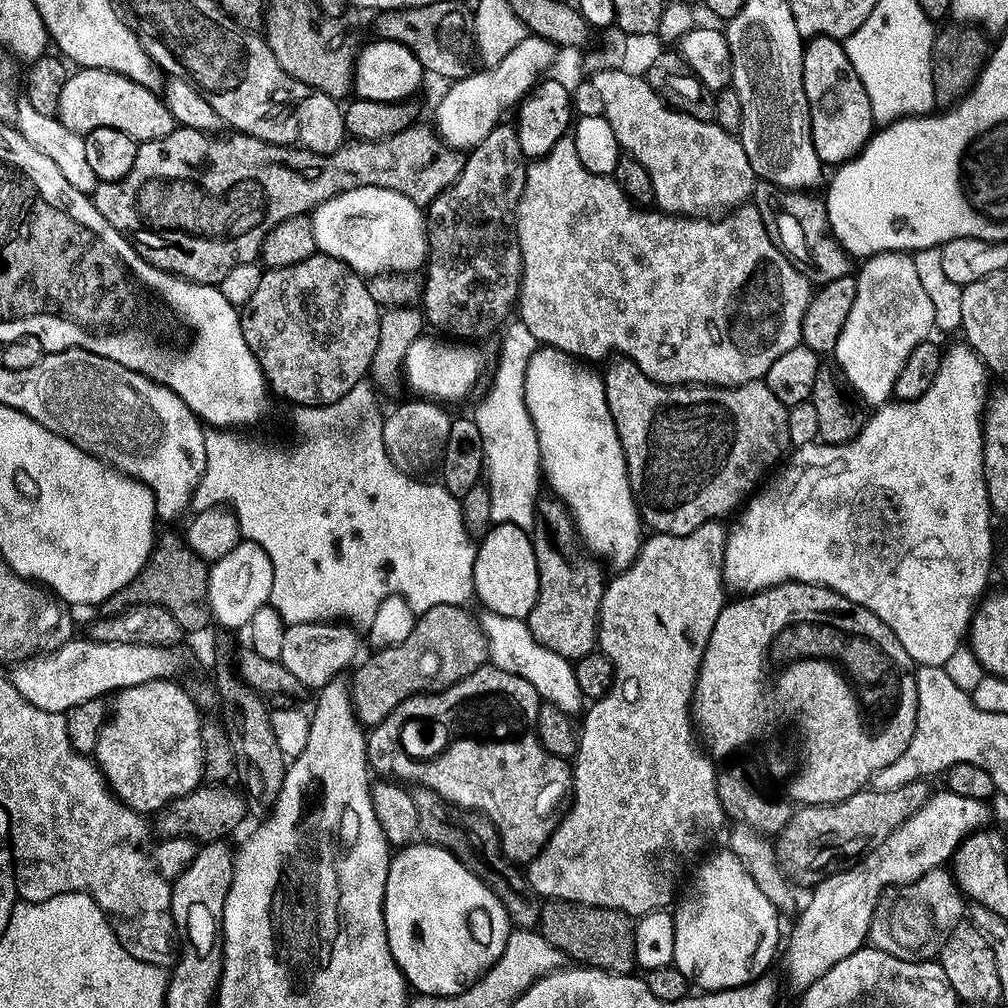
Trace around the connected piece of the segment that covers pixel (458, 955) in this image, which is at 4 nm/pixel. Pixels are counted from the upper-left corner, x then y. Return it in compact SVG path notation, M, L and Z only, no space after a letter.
M413 842L407 846L401 847L400 852L391 859L388 867L388 882L386 894L384 895L384 921L386 922L386 938L390 946L390 954L394 962L402 970L404 979L417 993L426 996L453 996L467 988L469 983L481 974L487 972L488 968L502 954L502 950L508 941L509 932L513 931L514 925L508 919L504 903L500 900L497 889L491 888L482 877L476 872L471 872L462 861L459 860L457 853L450 848L442 848L439 844L430 844L427 842Z

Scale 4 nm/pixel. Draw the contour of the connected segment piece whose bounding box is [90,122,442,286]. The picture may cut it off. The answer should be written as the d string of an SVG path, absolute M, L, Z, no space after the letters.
M417 122L402 130L402 134L394 134L385 140L348 142L335 152L321 154L304 148L271 144L262 138L243 134L222 136L177 126L166 138L143 141L137 147L130 174L121 180L97 183L90 195L92 204L110 226L123 229L124 224L128 224L127 231L140 259L161 272L171 272L189 282L216 286L230 267L228 244L240 243L252 255L249 257L259 257L264 237L276 224L292 217L303 217L310 213L311 208L319 209L340 192L373 184L415 197L419 188L427 186L432 159L442 148L433 129L429 125L428 128L423 122Z

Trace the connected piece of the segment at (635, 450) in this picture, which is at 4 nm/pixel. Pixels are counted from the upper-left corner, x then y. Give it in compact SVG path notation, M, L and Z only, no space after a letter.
M616 358L616 361L602 372L604 385L604 397L608 403L608 409L612 415L612 421L616 427L616 433L620 439L620 445L626 458L628 467L628 481L632 487L632 493L636 496L636 502L645 525L652 527L651 531L656 534L670 534L681 536L698 530L698 526L723 521L723 516L728 516L732 511L735 513L757 491L760 479L775 466L785 455L784 448L788 443L788 409L760 380L750 381L748 384L740 384L736 387L715 386L673 386L661 387L646 374L640 372L638 366L627 358Z

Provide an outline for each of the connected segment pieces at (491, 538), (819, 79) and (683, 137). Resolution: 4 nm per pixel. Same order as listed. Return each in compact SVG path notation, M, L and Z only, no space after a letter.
M493 523L476 550L472 590L475 599L480 599L487 611L506 618L525 619L539 594L538 562L532 536L516 525Z
M829 36L811 37L804 45L802 78L808 95L812 149L821 162L829 160L832 166L852 159L870 139L870 113L868 95L844 52L843 43Z
M607 70L604 72L597 72L591 77L594 88L598 90L602 98L602 106L604 107L603 117L608 120L609 126L616 135L617 142L625 153L628 152L633 161L642 165L646 170L646 174L652 183L652 191L650 193L651 199L656 199L655 207L663 210L669 214L683 214L684 216L699 217L701 214L724 214L729 210L736 210L741 207L740 204L752 192L752 187L758 184L758 177L752 172L752 157L750 152L742 150L742 142L731 132L723 129L722 126L713 121L700 121L698 118L691 115L688 110L679 112L676 108L671 108L666 101L663 100L661 93L657 89L652 88L648 84L644 76L635 76L634 74L624 73L619 70Z

